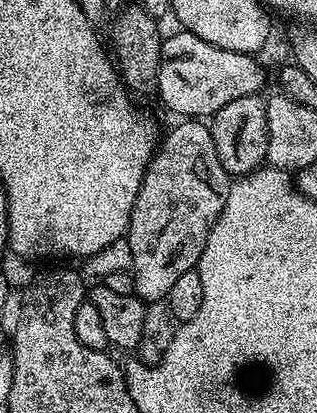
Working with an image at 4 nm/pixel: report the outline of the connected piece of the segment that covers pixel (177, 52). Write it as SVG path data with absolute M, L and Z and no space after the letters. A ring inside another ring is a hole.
M178 29L175 35L167 34L162 41L162 48L160 49L160 69L158 70L158 85L156 88L156 95L162 98L162 103L170 111L175 111L178 117L212 117L220 109L224 109L224 105L229 105L232 101L236 101L239 97L248 97L249 95L259 94L263 89L262 86L266 83L266 75L262 72L262 67L257 63L257 58L254 55L245 55L244 53L236 53L232 49L220 49L216 45L212 45L208 41L204 41L200 37L196 37L191 31L185 29Z

